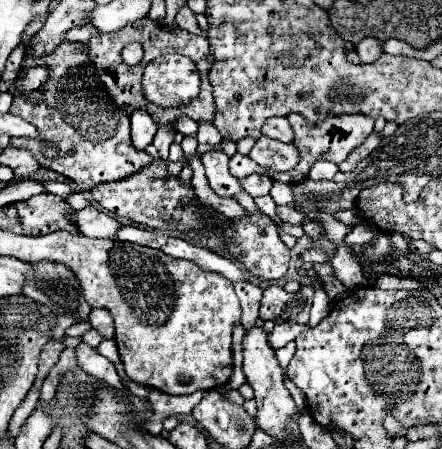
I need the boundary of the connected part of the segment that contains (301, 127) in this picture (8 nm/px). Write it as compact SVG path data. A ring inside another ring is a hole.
M289 113L287 115L293 131L295 131L295 139L293 143L299 149L299 165L287 173L275 173L275 171L267 171L267 175L273 181L283 181L283 183L299 183L303 179L307 179L307 173L311 169L311 165L319 159L323 161L331 161L335 165L343 163L347 159L347 155L359 147L371 133L373 133L373 123L375 119L365 117L365 115L339 115L339 117L329 117L327 121L319 123L319 125L309 125L301 115L297 113Z

